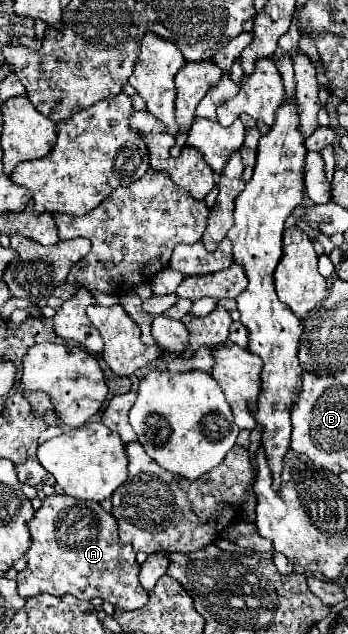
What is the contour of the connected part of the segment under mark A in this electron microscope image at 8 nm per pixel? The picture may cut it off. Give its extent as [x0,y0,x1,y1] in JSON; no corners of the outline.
[17,493,149,611]

